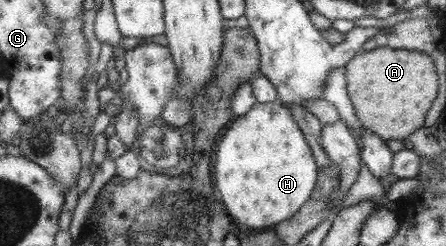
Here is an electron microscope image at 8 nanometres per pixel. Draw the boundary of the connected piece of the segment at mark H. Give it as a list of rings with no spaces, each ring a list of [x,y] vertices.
[[[280,102],[254,104],[245,115],[231,121],[218,141],[215,154],[214,180],[218,180],[220,200],[226,204],[226,212],[230,212],[238,224],[244,224],[250,230],[275,226],[289,219],[310,199],[317,186],[318,170],[312,149],[292,113]]]

